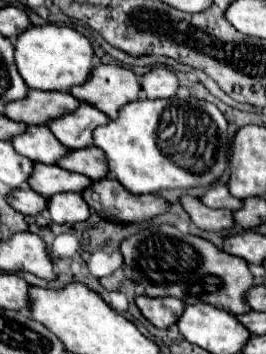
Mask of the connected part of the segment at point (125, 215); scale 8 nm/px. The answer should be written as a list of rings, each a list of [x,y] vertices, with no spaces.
[[[115,178],[91,182],[91,186],[81,192],[81,196],[101,218],[119,224],[143,222],[167,210],[167,202],[163,198],[155,194],[131,194]]]

